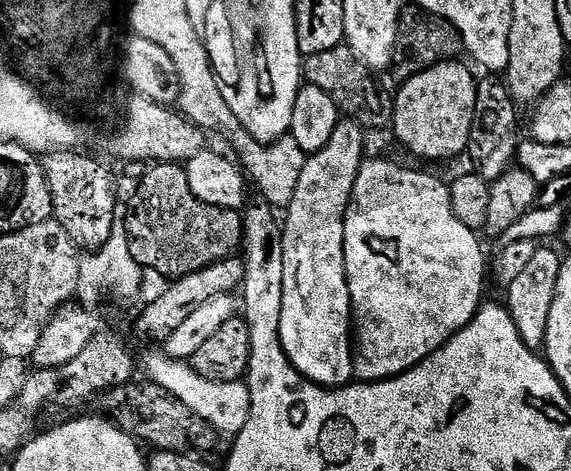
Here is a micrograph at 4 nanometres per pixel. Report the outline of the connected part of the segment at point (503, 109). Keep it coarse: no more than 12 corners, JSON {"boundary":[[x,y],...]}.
{"boundary":[[499,77],[476,83],[467,157],[489,184],[513,165],[516,109]]}

